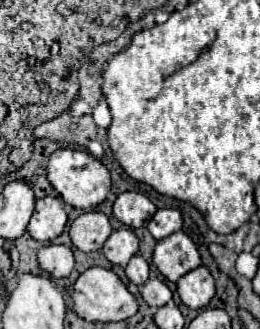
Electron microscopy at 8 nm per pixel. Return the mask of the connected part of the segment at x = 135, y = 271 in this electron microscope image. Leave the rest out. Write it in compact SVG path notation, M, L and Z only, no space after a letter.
M134 256L126 266L126 276L136 286L142 286L148 280L148 272L148 262L142 256Z

